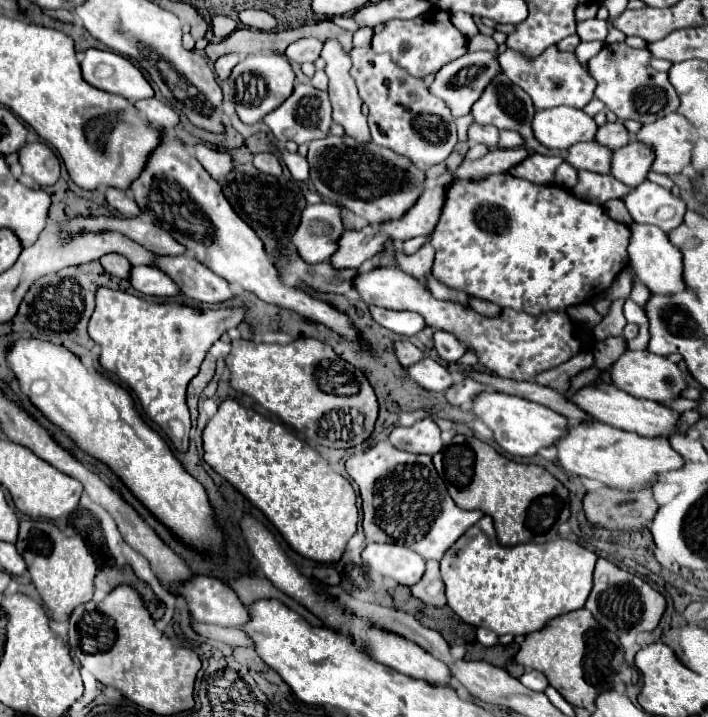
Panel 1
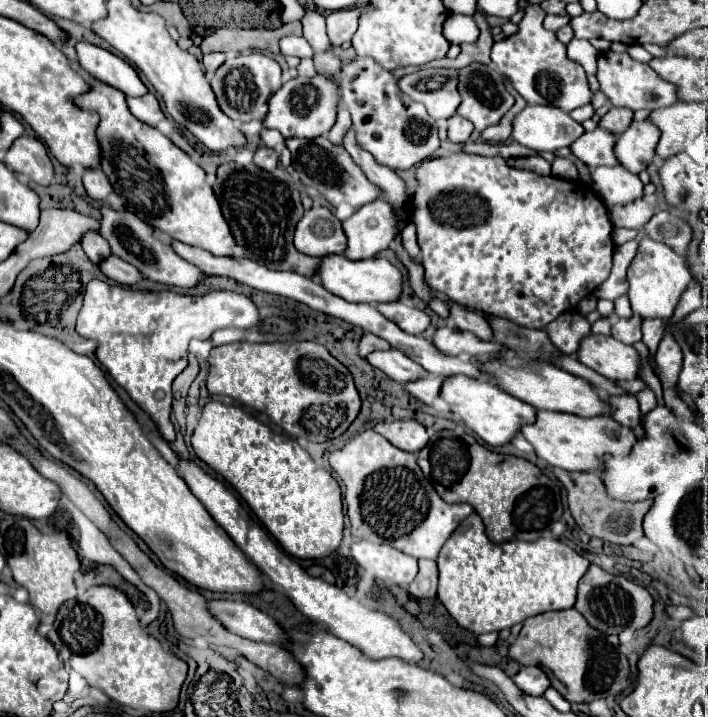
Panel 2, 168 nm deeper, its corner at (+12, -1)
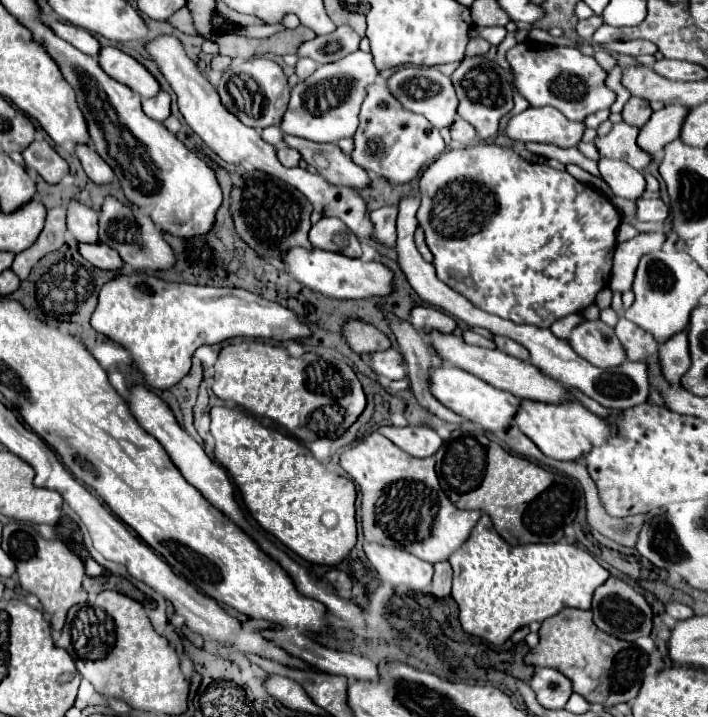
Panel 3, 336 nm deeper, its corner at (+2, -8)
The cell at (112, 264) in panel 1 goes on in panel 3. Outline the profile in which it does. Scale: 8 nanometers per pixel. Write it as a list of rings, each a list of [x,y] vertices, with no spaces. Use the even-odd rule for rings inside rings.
[[[72,199],[66,207],[68,231],[82,243],[98,243],[98,213],[92,207]]]

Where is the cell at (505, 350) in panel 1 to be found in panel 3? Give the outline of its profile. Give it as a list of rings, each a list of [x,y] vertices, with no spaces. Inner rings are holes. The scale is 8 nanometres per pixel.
[[[294,247],[292,251],[286,251],[286,255],[282,255],[282,265],[286,273],[290,273],[302,287],[308,287],[312,291],[318,291],[334,299],[384,297],[392,291],[392,271],[386,265],[376,261],[366,263],[362,259],[350,259],[346,255],[322,251],[316,247],[312,249]]]

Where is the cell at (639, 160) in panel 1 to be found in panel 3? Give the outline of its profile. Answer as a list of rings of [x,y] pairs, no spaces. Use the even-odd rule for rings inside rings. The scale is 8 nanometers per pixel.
[[[666,105],[660,111],[654,111],[650,121],[640,129],[638,145],[650,155],[658,155],[666,143],[680,137],[680,127],[688,115],[688,107]]]

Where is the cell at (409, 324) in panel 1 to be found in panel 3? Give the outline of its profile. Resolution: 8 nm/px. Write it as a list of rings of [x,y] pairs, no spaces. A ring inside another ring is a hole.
[[[426,305],[412,309],[410,323],[420,333],[428,333],[430,329],[438,329],[442,333],[452,333],[456,329],[456,321],[450,315],[446,315],[444,311],[436,309],[436,307],[426,307]]]

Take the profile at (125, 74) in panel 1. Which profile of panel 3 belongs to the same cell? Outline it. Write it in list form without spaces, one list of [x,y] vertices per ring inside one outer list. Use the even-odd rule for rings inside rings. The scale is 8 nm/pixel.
[[[104,47],[100,51],[100,67],[116,81],[128,85],[140,97],[154,97],[160,91],[154,75],[132,55],[120,51],[118,47]]]

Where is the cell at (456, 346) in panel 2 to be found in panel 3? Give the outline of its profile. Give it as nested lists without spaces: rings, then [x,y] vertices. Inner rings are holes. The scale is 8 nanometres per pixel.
[[[464,331],[464,341],[466,343],[470,343],[470,345],[480,345],[480,347],[486,347],[486,349],[494,349],[496,345],[494,345],[494,341],[490,341],[490,339],[486,339],[486,337],[482,337],[482,335],[478,335],[478,333],[474,333],[474,331]]]

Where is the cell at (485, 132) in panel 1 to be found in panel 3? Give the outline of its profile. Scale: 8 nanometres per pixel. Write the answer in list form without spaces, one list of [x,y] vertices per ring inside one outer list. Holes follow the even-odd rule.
[[[456,119],[456,123],[450,125],[450,135],[452,135],[452,141],[460,145],[470,145],[476,139],[474,127],[464,119]]]

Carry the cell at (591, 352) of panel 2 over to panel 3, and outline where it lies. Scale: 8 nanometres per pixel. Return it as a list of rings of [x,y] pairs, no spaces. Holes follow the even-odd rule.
[[[582,321],[568,337],[570,347],[596,367],[616,367],[626,359],[616,333],[602,321]]]

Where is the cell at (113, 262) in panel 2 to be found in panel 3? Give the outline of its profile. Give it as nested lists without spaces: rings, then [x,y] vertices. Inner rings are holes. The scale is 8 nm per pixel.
[[[78,243],[78,249],[80,249],[80,255],[98,269],[118,271],[122,267],[120,255],[114,249],[106,247],[104,243]]]

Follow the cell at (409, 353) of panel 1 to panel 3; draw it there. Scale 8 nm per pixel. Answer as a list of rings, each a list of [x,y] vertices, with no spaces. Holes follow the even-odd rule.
[[[348,319],[342,329],[342,337],[346,339],[348,347],[354,349],[356,353],[384,351],[390,347],[390,339],[382,331],[378,331],[376,327],[372,327],[370,323],[364,323],[360,319]]]

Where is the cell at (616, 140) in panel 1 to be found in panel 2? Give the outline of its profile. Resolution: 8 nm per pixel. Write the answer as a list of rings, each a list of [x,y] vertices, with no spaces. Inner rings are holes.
[[[610,108],[610,112],[600,118],[598,126],[604,128],[606,132],[612,132],[614,136],[620,136],[630,126],[632,116],[634,116],[634,112],[628,108]]]

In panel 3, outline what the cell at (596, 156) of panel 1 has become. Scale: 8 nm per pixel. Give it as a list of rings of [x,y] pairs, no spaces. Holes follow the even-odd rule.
[[[620,121],[614,125],[614,129],[608,135],[598,137],[594,143],[602,157],[626,161],[634,169],[642,171],[652,161],[652,155],[638,147],[638,143],[636,143],[638,133],[640,133],[638,127],[632,127],[624,121]]]

